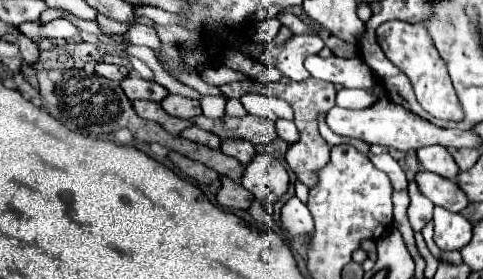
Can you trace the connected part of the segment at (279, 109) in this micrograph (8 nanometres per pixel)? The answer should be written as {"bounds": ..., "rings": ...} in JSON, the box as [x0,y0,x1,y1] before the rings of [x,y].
{"bounds":[241,93,293,121],"rings":[[[249,93],[249,95],[241,97],[241,103],[245,105],[245,109],[251,115],[257,115],[257,117],[275,115],[279,119],[293,121],[293,109],[283,99],[277,99],[277,97],[271,97],[271,95],[261,95],[261,93]]]}

